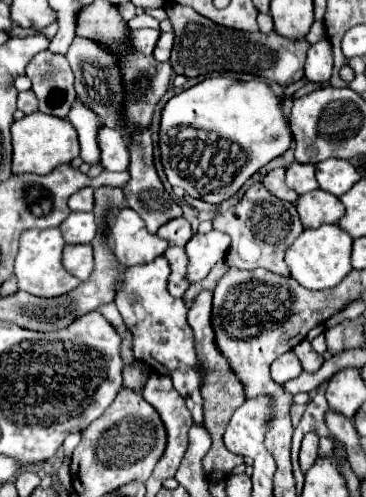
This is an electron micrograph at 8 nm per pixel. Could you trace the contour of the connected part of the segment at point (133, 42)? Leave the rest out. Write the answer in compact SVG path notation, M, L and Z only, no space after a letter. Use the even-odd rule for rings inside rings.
M130 29L130 47L142 55L152 55L158 37L158 29Z

